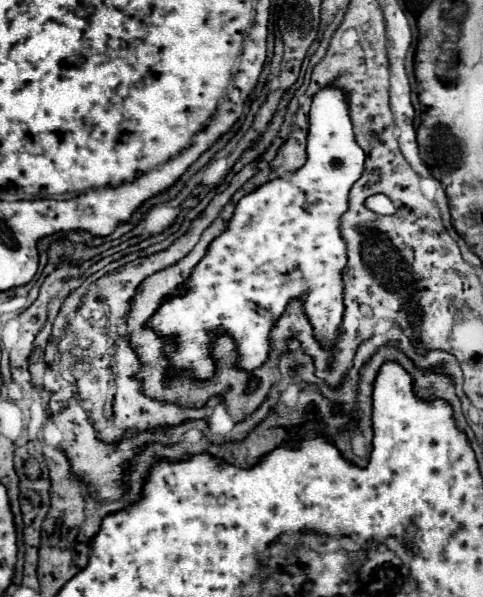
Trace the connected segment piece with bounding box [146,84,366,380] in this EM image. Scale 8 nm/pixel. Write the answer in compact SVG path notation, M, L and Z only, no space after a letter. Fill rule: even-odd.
M334 84L320 88L312 96L312 106L308 114L304 166L292 172L288 178L270 180L258 186L254 192L242 196L234 208L226 230L210 242L204 258L184 280L182 292L178 296L164 298L158 310L146 322L146 326L154 330L156 336L166 338L162 352L166 354L172 370L166 380L180 378L182 374L192 376L196 380L212 380L216 372L216 362L212 358L212 342L218 338L218 330L224 330L236 344L234 366L252 374L268 360L268 334L292 300L302 300L304 314L314 326L314 336L322 344L322 348L330 350L336 344L344 316L342 272L348 262L346 242L340 234L340 218L348 210L350 188L356 180L360 180L364 172L364 160L366 154L356 142L350 122L348 92Z

